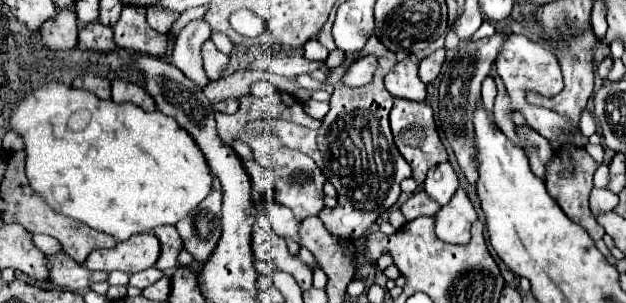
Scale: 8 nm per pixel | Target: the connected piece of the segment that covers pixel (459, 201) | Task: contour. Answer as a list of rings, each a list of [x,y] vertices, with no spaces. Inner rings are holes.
[[[462,188],[456,190],[452,200],[436,214],[436,236],[446,244],[468,244],[470,226],[476,220],[476,210]]]

